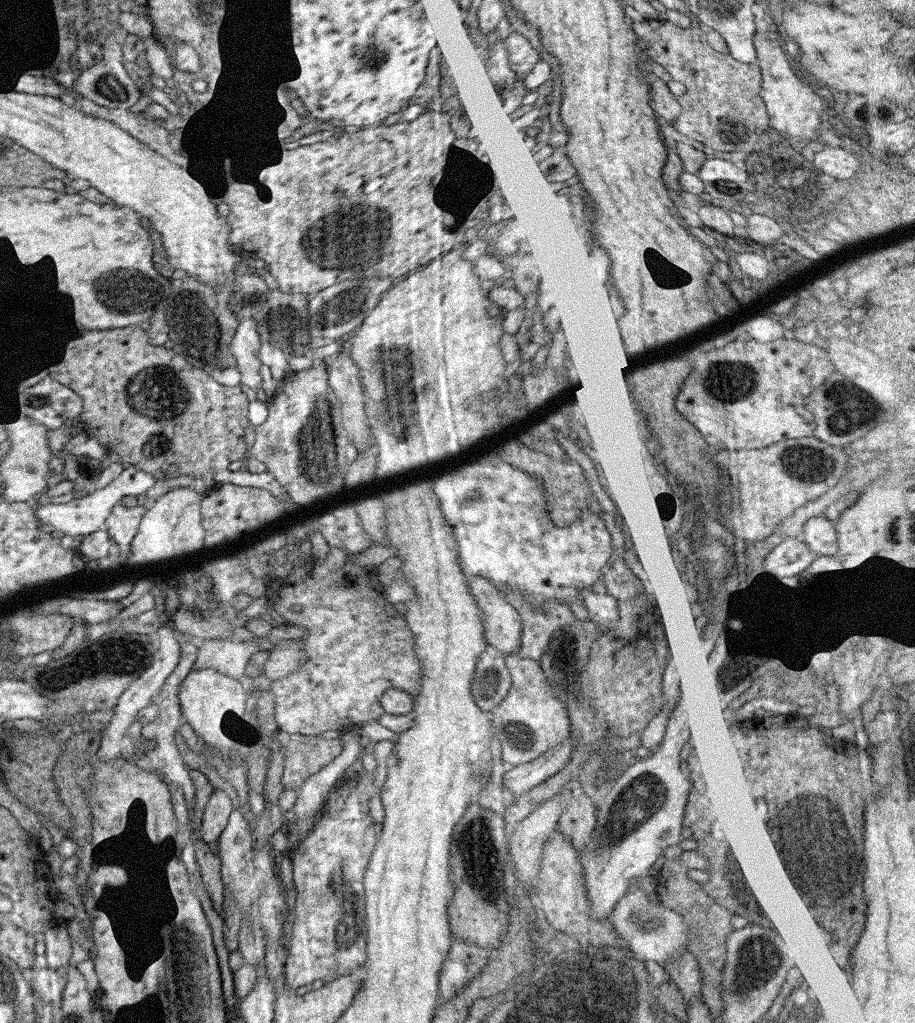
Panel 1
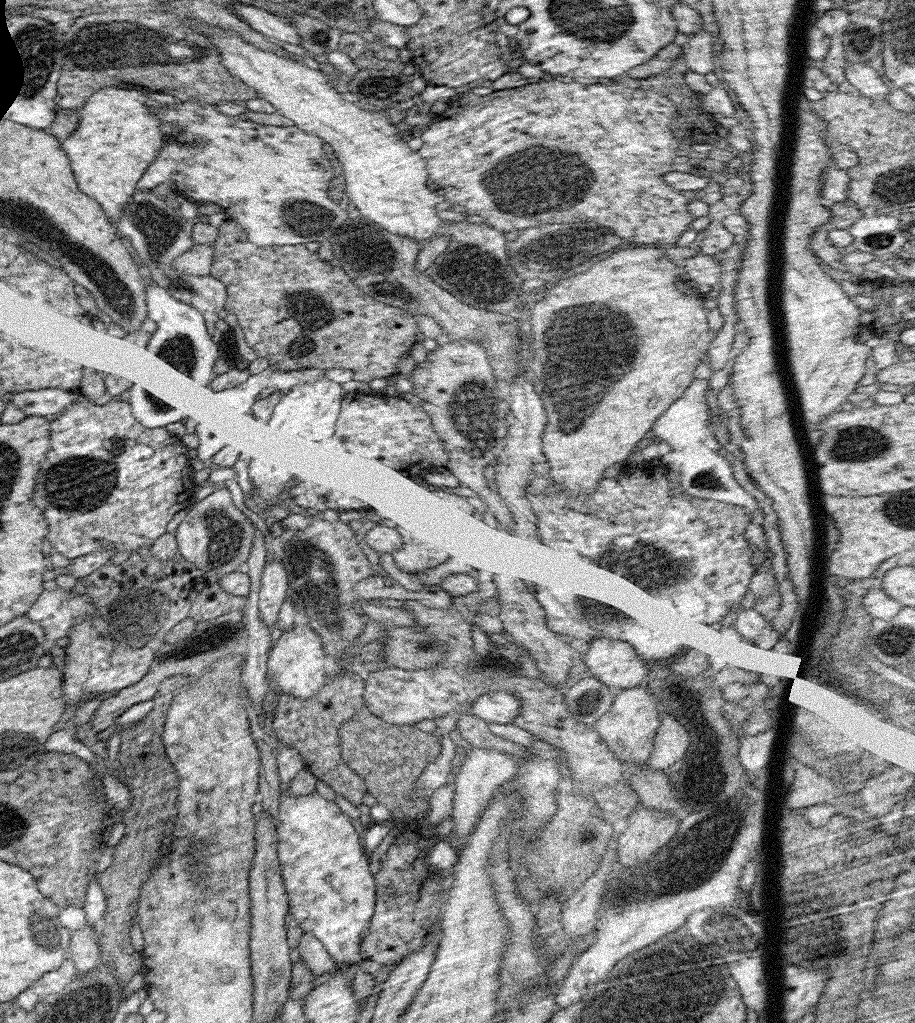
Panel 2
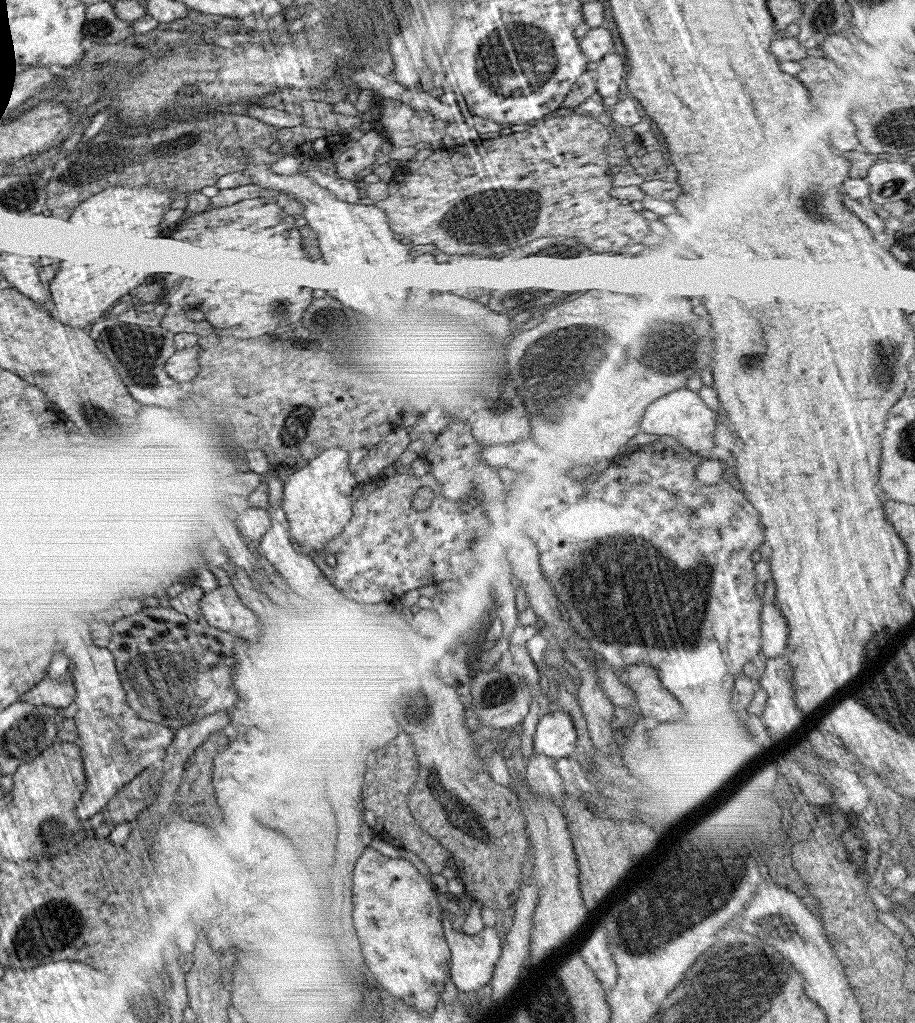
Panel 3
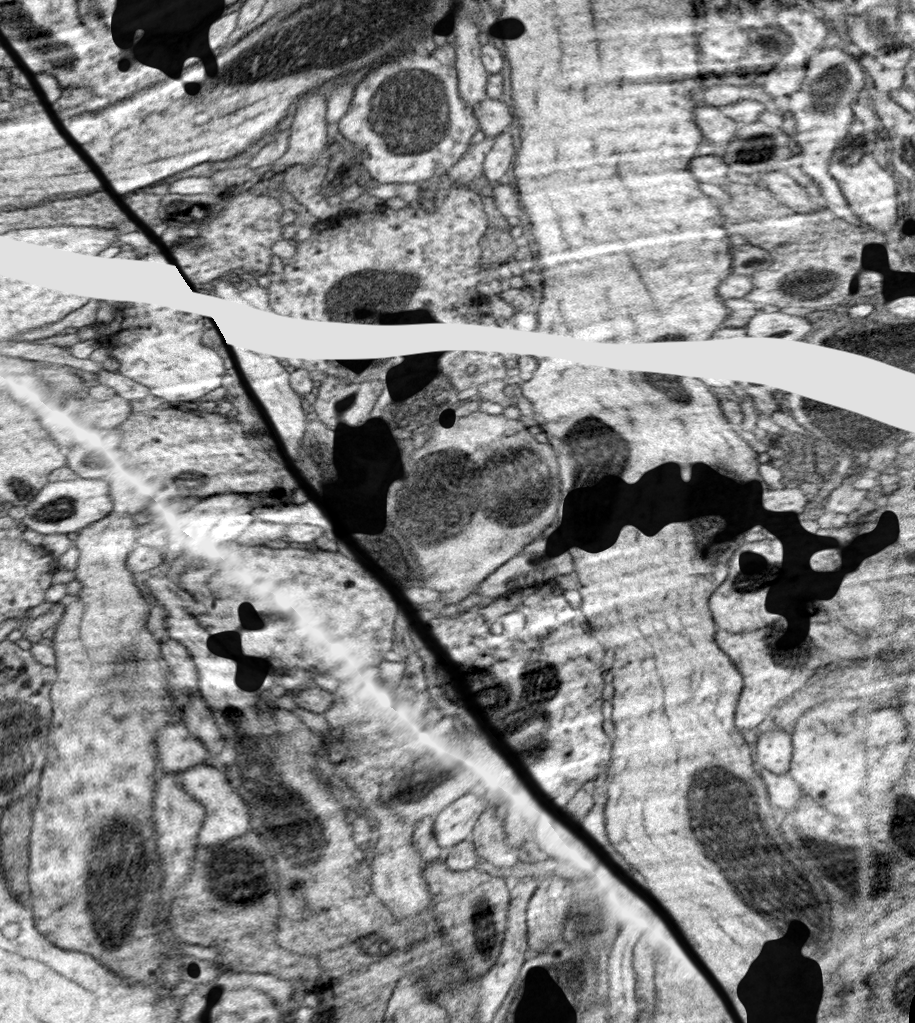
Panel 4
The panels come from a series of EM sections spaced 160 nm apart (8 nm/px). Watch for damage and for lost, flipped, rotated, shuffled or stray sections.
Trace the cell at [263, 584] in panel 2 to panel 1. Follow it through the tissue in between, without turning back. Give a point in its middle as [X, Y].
[165, 643]

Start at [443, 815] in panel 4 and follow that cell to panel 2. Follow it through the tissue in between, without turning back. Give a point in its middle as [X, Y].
[497, 708]

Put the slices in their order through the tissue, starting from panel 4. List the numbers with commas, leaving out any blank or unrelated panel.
4, 3, 2, 1

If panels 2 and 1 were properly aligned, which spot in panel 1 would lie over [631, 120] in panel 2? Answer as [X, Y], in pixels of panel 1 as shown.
[415, 140]

